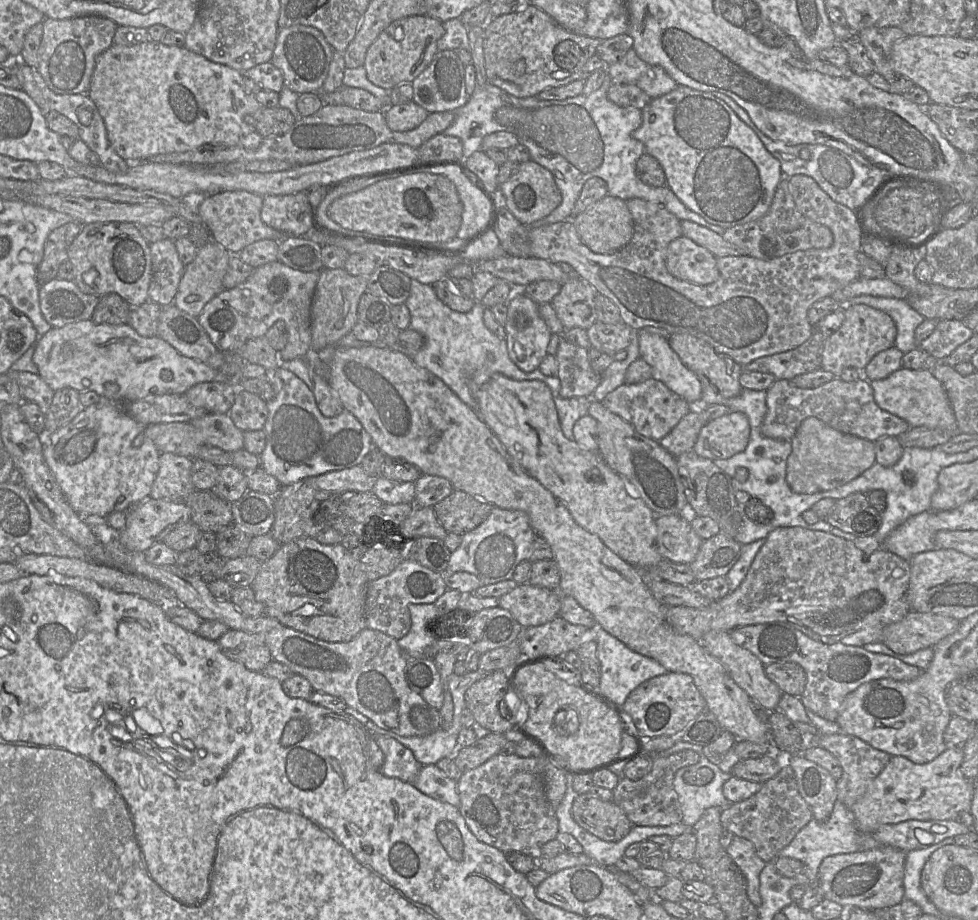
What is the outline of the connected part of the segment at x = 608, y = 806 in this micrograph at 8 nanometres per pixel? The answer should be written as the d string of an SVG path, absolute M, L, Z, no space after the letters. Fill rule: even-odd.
M589 792L578 795L572 804L573 820L584 830L606 842L618 842L624 838L633 827L624 811L613 801L603 801L593 797Z

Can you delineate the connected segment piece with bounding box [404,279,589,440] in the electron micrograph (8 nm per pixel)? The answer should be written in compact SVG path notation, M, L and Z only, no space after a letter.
M411 279L411 293L404 304L410 312L410 328L419 332L425 339L424 346L411 357L412 360L440 378L463 403L478 414L478 405L471 392L473 373L500 373L517 381L543 381L551 390L563 434L567 439L574 440L574 424L581 416L588 414L586 407L589 397L562 398L561 383L557 376L544 375L538 369L524 372L518 368L509 358L506 341L499 339L485 326L483 315L486 308L481 302L476 302L469 312L457 312L437 297L432 285Z

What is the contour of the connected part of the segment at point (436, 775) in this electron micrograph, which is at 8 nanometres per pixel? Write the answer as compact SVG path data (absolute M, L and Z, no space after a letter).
M436 764L423 766L412 784L422 793L438 801L457 808L460 806L457 781L445 775Z

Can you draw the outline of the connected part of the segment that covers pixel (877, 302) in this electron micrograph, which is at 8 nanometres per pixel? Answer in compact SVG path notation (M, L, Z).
M862 295L852 298L846 305L853 304L864 304L888 314L897 329L895 346L903 354L917 347L915 330L926 318L914 310L906 300Z

